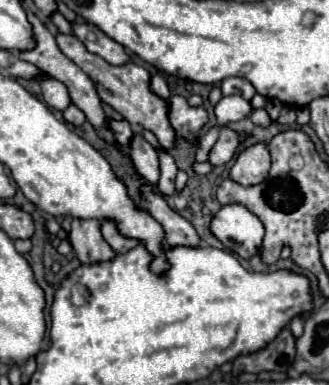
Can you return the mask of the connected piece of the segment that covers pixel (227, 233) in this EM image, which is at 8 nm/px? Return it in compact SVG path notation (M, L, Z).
M242 204L222 206L210 222L210 232L232 252L250 260L258 256L264 240L264 224Z

